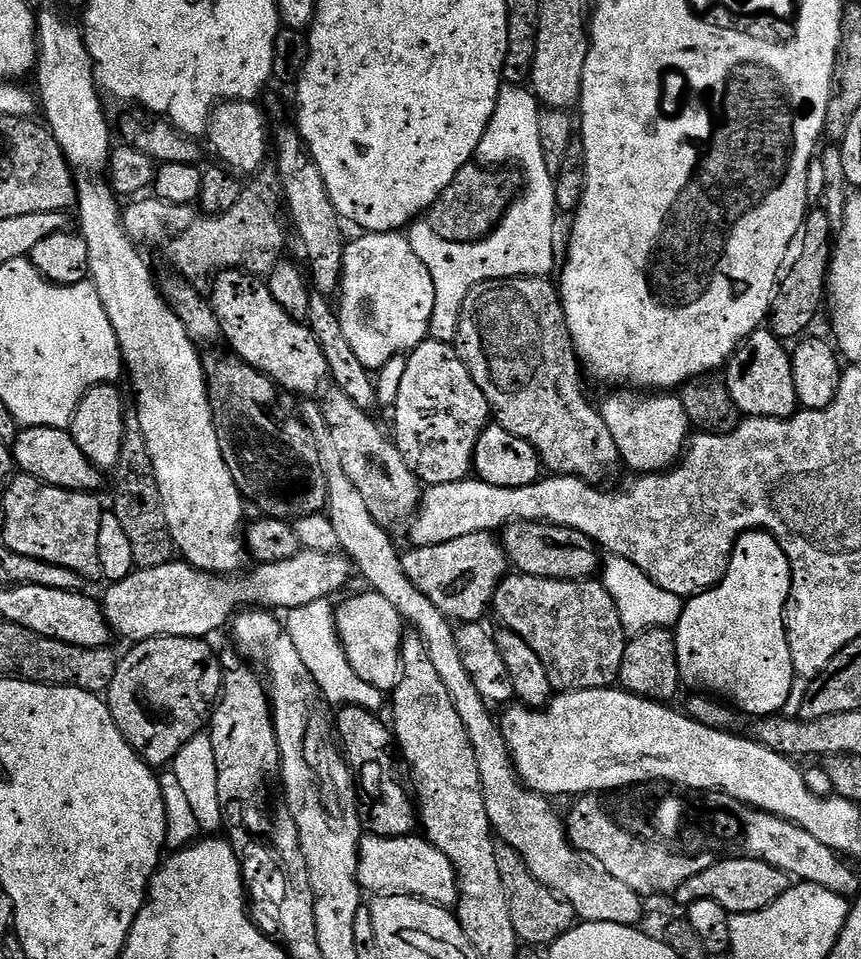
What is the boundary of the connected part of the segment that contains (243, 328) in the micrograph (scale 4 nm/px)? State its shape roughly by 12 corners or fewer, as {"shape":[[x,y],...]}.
{"shape":[[225,269],[210,303],[231,351],[281,389],[330,375],[309,325]]}

